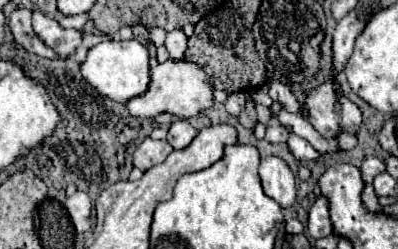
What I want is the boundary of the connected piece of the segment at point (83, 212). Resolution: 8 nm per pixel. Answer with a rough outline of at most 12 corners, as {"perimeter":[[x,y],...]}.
{"perimeter":[[76,191],[64,205],[76,233],[90,229],[90,197]]}

